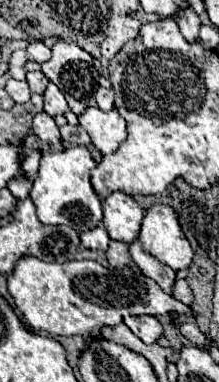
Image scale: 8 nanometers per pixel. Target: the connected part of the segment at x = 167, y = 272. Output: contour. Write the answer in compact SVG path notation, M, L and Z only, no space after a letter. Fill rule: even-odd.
M133 241L129 245L129 255L144 275L157 281L157 285L163 291L172 295L172 286L175 283L177 273L171 267L163 265L161 261L155 261L155 257L151 257L149 253L143 253L141 241Z

